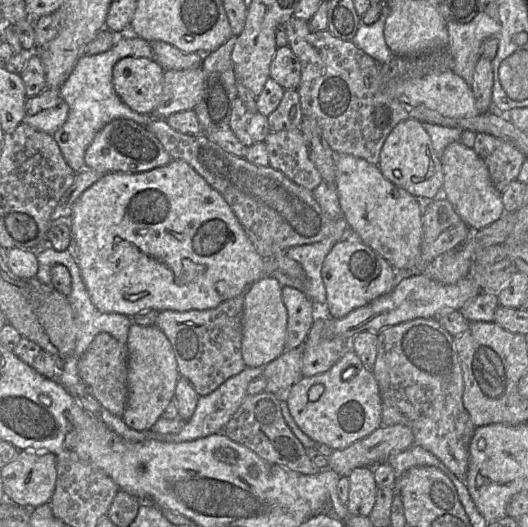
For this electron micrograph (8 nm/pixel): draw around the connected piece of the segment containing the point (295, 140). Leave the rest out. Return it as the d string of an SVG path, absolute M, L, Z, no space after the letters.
M300 129L270 132L264 140L269 166L280 171L297 185L313 191L323 178L309 158L309 151Z

